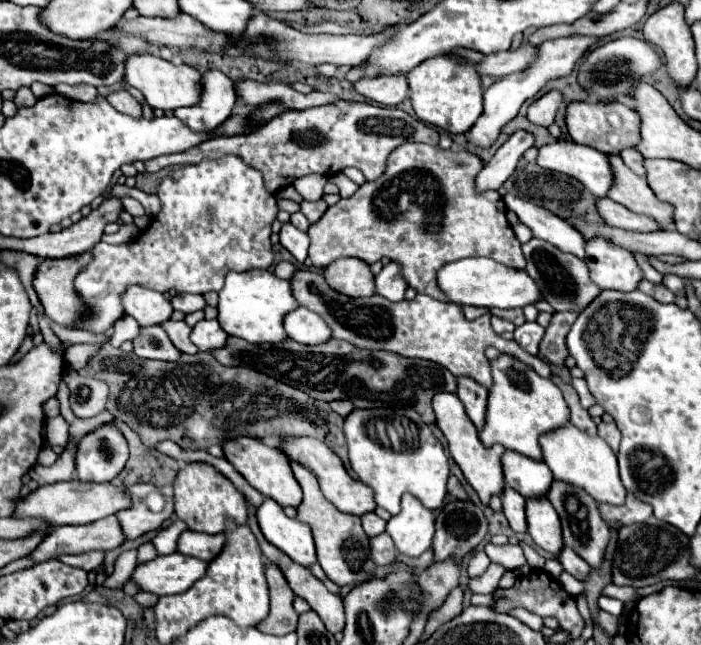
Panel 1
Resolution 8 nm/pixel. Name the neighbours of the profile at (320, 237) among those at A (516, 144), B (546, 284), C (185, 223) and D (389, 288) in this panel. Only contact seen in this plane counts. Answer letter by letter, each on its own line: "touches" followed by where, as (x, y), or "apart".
A: touches (475, 181)
B: touches (523, 256)
C: apart
D: touches (400, 271)

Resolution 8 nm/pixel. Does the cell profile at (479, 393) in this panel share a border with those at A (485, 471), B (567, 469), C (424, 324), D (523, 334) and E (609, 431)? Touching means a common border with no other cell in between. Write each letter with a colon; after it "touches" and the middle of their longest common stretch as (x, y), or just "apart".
A: touches (466, 411)
B: apart
C: touches (473, 379)
D: apart
E: apart

